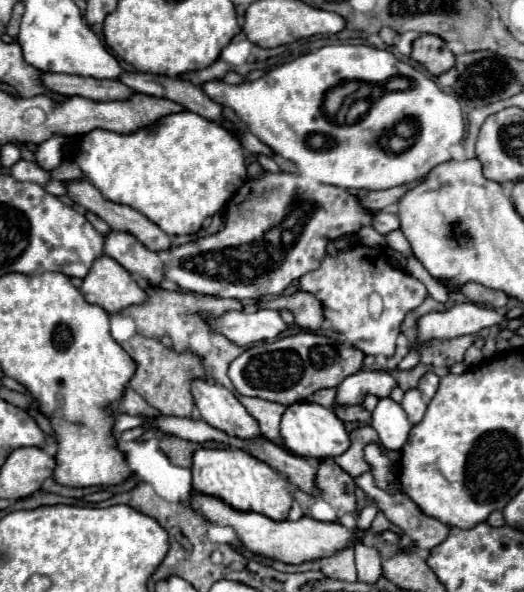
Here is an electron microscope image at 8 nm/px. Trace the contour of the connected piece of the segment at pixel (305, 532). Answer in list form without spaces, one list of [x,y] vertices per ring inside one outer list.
[[[198,491],[192,493],[190,499],[198,501],[198,513],[204,515],[210,523],[220,525],[220,527],[232,527],[244,549],[248,549],[250,553],[258,557],[268,557],[282,563],[304,563],[304,561],[328,557],[334,551],[346,547],[358,535],[356,529],[346,529],[344,525],[338,525],[338,523],[322,523],[312,517],[300,517],[298,521],[288,521],[288,519],[272,521],[260,513],[252,513],[252,511],[246,513],[246,511],[232,509],[222,499],[206,495],[206,493],[198,493]]]

